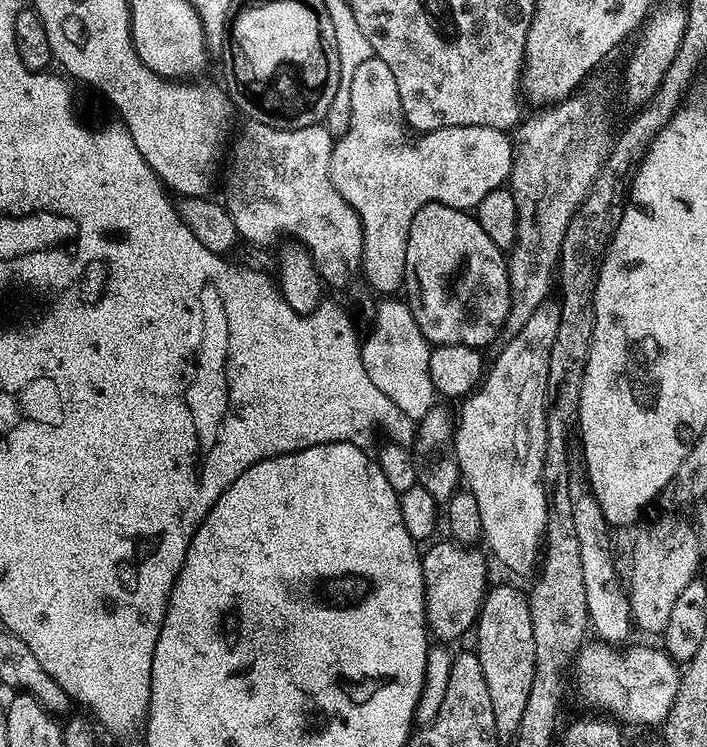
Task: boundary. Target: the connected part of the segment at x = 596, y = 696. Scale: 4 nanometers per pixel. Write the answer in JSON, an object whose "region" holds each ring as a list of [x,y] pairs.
{"region":[[[603,642],[595,643],[581,648],[578,657],[580,688],[585,698],[612,711],[609,713],[625,725],[663,725],[674,706],[674,698],[678,698],[681,665],[676,665],[679,663],[660,646],[632,648],[626,653]]]}

